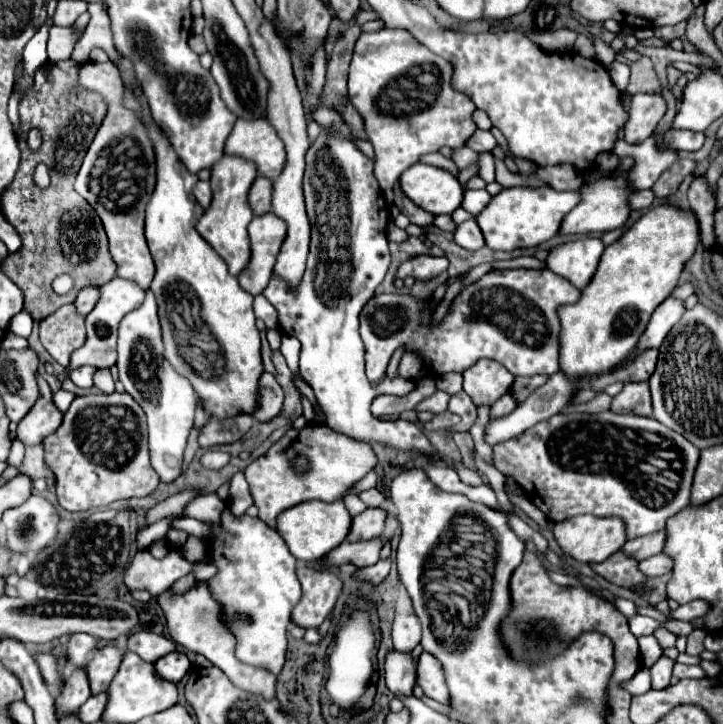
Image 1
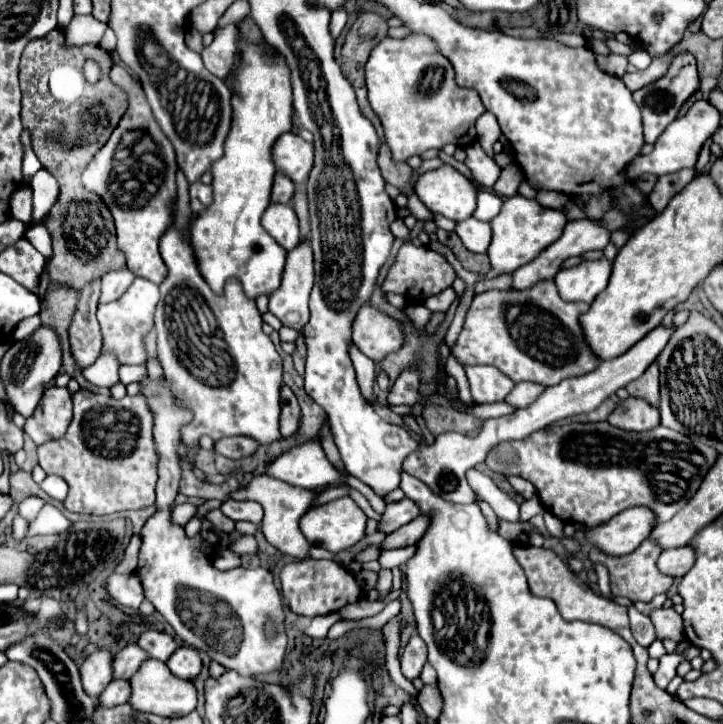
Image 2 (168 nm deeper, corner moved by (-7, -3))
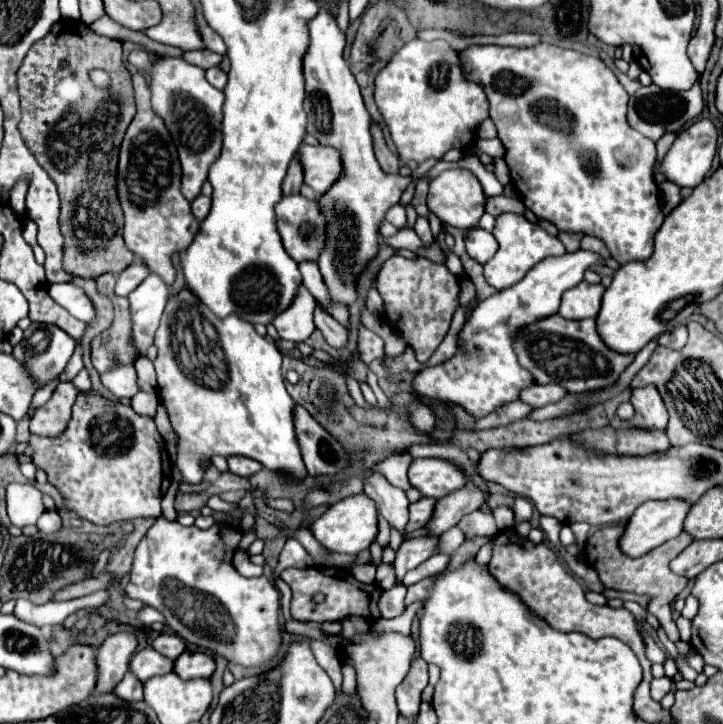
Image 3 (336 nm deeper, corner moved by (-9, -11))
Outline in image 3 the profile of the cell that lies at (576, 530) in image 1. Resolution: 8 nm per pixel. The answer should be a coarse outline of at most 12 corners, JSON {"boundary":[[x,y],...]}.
{"boundary":[[690,504],[638,506],[620,550],[640,558],[682,532]]}

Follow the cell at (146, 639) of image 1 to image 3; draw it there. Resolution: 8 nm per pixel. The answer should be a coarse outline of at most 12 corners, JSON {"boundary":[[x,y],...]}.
{"boundary":[[160,634],[152,648],[176,660],[186,642],[176,634]]}

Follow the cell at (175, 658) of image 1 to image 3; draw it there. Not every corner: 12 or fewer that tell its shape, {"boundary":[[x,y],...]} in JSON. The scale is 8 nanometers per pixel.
{"boundary":[[182,652],[174,672],[182,680],[210,678],[216,664],[208,654]]}

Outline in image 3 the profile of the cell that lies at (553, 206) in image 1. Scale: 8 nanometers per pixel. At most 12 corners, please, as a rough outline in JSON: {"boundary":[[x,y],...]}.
{"boundary":[[512,212],[496,218],[498,252],[484,264],[496,290],[510,288],[546,256],[556,236]]}

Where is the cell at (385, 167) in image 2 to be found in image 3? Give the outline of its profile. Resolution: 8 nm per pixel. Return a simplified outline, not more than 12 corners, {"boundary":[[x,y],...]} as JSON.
{"boundary":[[372,124],[376,160],[388,174],[398,174],[400,160],[384,142],[378,124]]}

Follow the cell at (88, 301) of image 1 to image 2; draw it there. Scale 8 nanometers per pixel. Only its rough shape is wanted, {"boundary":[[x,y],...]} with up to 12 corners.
{"boundary":[[128,268],[102,278],[100,304],[116,300],[134,280]]}

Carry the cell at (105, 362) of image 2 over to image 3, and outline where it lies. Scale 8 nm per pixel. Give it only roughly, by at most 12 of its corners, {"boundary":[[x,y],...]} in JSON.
{"boundary":[[116,362],[100,374],[116,398],[132,398],[140,390],[132,364]]}

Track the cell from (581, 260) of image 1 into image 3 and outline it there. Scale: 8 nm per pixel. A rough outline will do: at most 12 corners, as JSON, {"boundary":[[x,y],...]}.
{"boundary":[[582,280],[562,294],[558,314],[570,320],[594,318],[602,284]]}

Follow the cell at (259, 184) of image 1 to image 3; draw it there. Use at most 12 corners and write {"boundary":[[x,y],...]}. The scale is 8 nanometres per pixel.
{"boundary":[[294,158],[282,182],[282,194],[300,194],[302,166]]}

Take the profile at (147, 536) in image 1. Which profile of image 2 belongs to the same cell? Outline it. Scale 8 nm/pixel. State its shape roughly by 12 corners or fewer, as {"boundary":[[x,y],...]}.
{"boundary":[[184,503],[172,509],[173,523],[185,526],[197,512],[197,506]]}

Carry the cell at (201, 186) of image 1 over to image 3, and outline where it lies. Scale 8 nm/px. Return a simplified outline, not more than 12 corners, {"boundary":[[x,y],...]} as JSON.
{"boundary":[[210,198],[192,200],[192,214],[204,220],[210,212]]}

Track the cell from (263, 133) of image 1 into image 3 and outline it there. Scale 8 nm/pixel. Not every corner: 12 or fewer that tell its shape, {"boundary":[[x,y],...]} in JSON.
{"boundary":[[302,144],[296,156],[304,184],[318,196],[342,170],[338,152]]}

